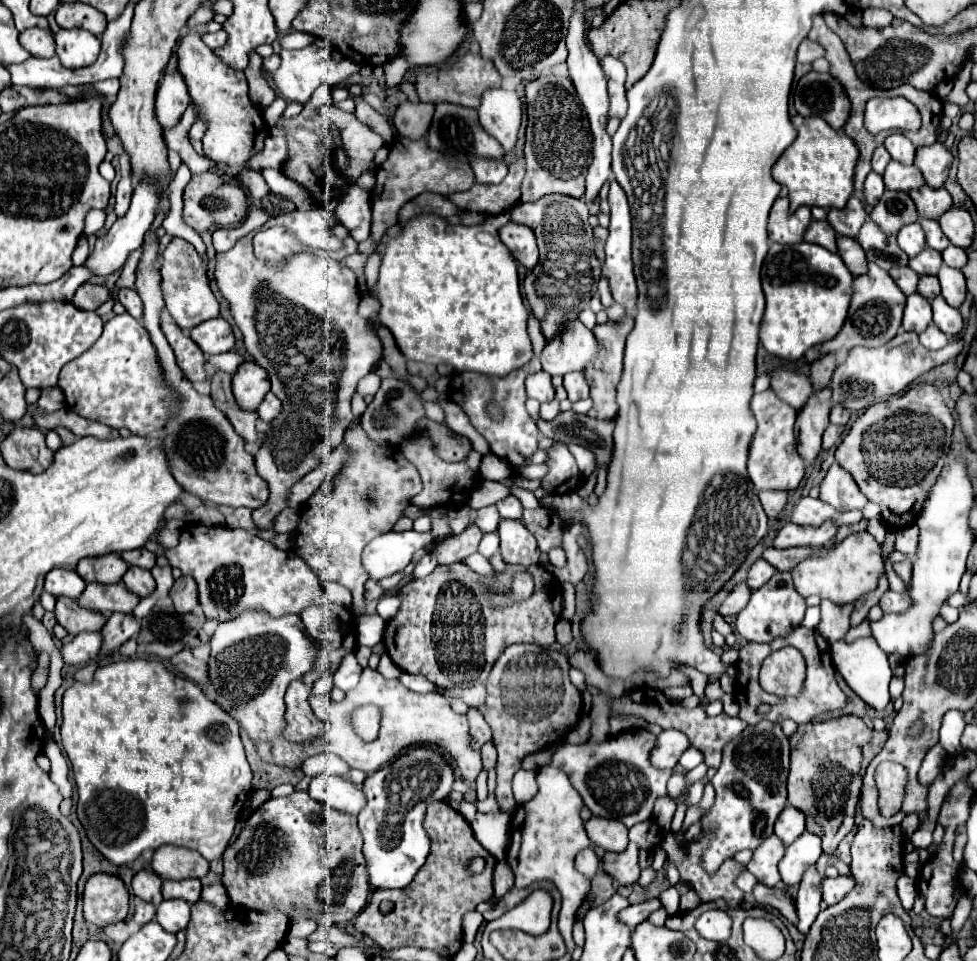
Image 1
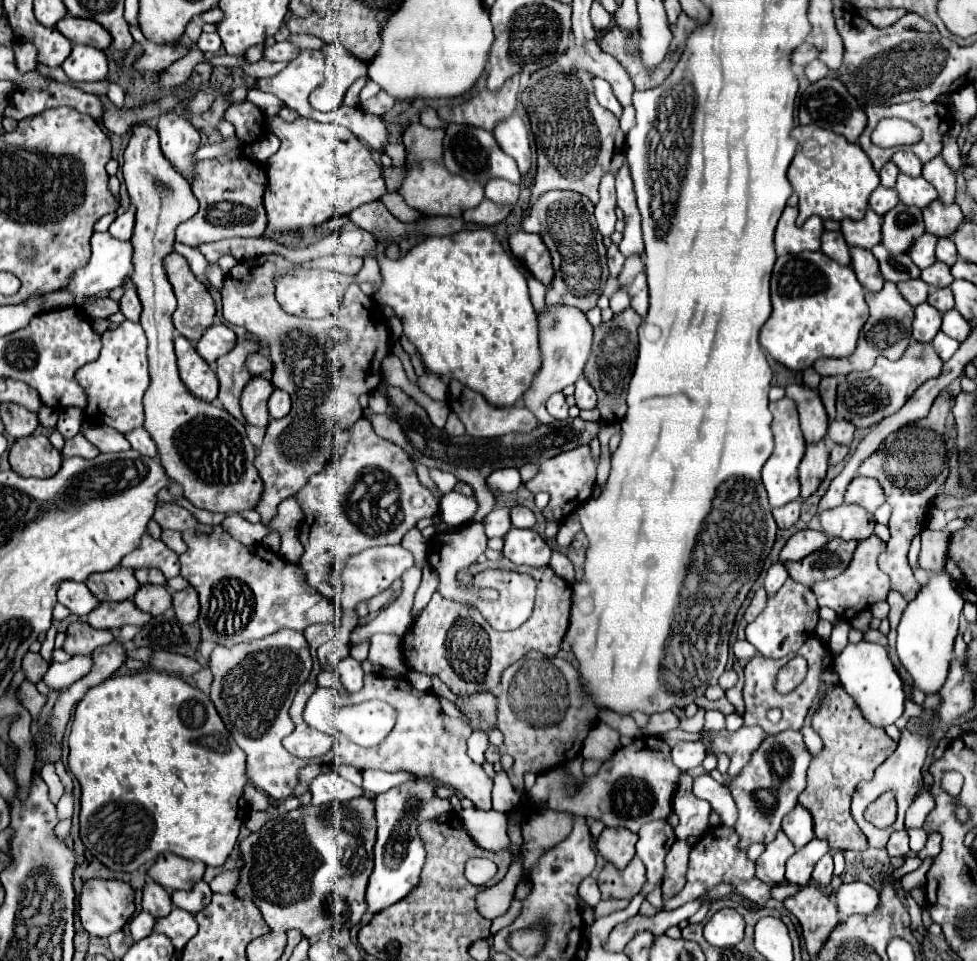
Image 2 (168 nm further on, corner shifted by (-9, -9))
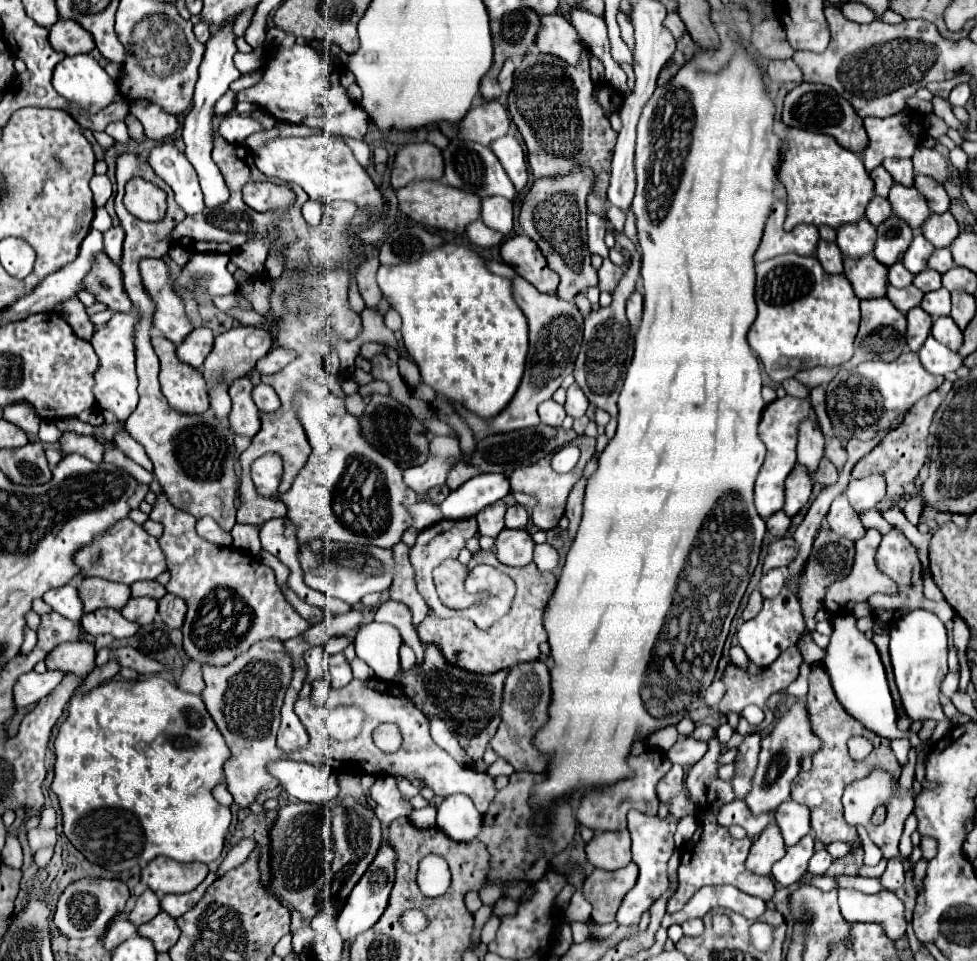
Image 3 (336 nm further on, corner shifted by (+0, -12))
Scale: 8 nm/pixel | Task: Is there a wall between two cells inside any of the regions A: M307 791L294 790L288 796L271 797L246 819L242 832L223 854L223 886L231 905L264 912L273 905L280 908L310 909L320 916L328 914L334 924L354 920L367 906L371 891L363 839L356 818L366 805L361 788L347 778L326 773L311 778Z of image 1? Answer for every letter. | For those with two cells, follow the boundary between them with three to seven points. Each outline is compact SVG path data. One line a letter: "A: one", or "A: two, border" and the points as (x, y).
A: two, border (307, 790), (307, 793), (315, 800), (337, 811), (353, 816)

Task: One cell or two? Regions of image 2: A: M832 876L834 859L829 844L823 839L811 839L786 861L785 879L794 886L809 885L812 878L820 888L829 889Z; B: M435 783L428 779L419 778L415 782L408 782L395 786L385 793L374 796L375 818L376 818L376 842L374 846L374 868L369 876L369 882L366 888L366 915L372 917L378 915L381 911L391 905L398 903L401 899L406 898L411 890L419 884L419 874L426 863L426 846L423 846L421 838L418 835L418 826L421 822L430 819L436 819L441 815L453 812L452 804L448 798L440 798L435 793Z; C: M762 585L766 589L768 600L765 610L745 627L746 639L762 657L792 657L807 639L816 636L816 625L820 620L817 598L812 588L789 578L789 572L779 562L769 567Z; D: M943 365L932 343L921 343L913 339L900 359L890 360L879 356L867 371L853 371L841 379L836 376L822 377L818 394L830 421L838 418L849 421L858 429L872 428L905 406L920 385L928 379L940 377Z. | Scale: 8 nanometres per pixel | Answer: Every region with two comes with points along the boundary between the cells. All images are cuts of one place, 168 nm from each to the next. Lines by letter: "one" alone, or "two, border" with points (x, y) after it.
A: two, border (830, 852), (828, 851), (814, 865), (811, 873), (812, 877)
B: one
C: two, border (788, 577), (773, 595), (768, 596)
D: two, border (839, 379), (835, 389), (836, 417)

